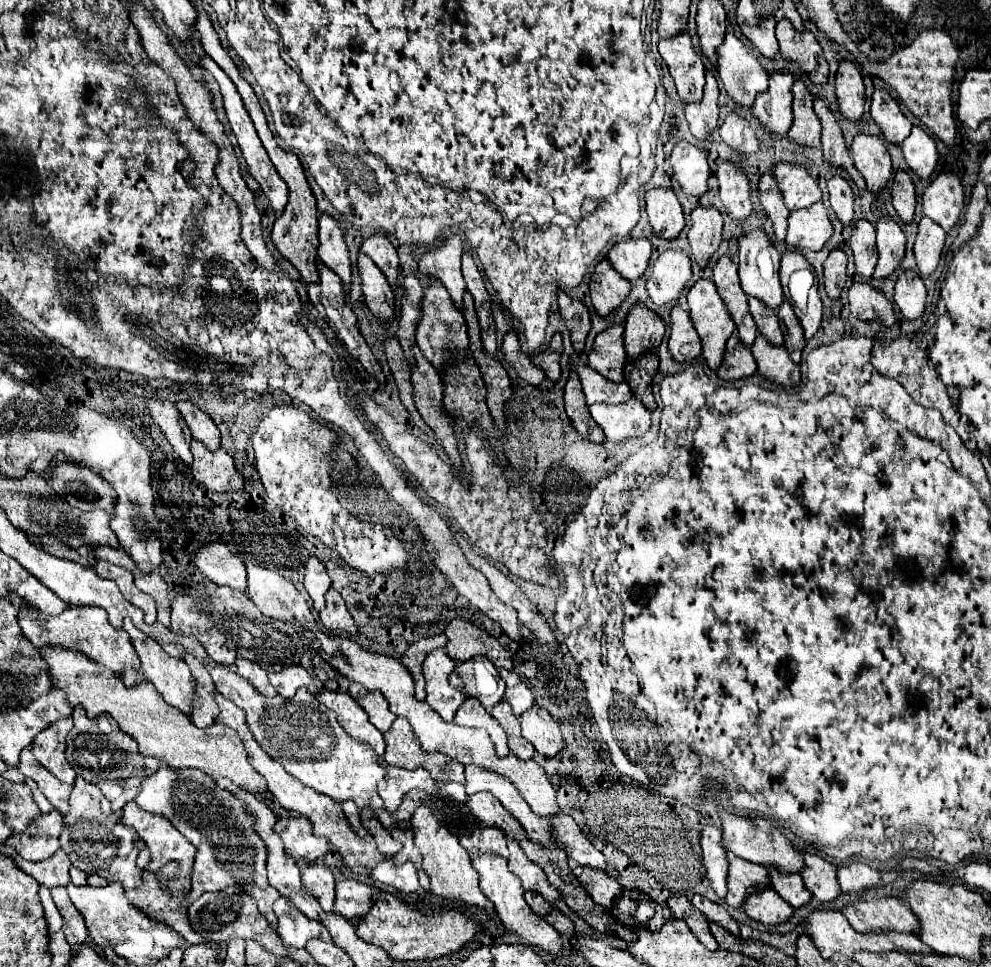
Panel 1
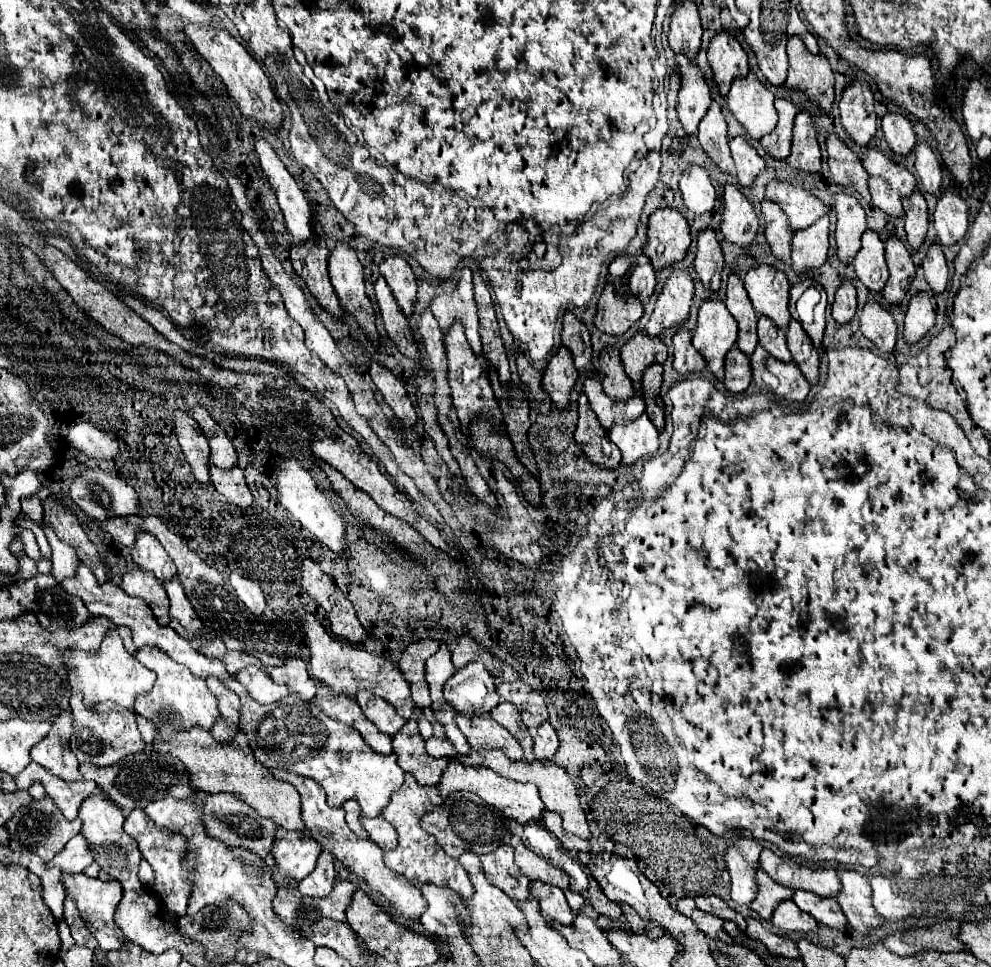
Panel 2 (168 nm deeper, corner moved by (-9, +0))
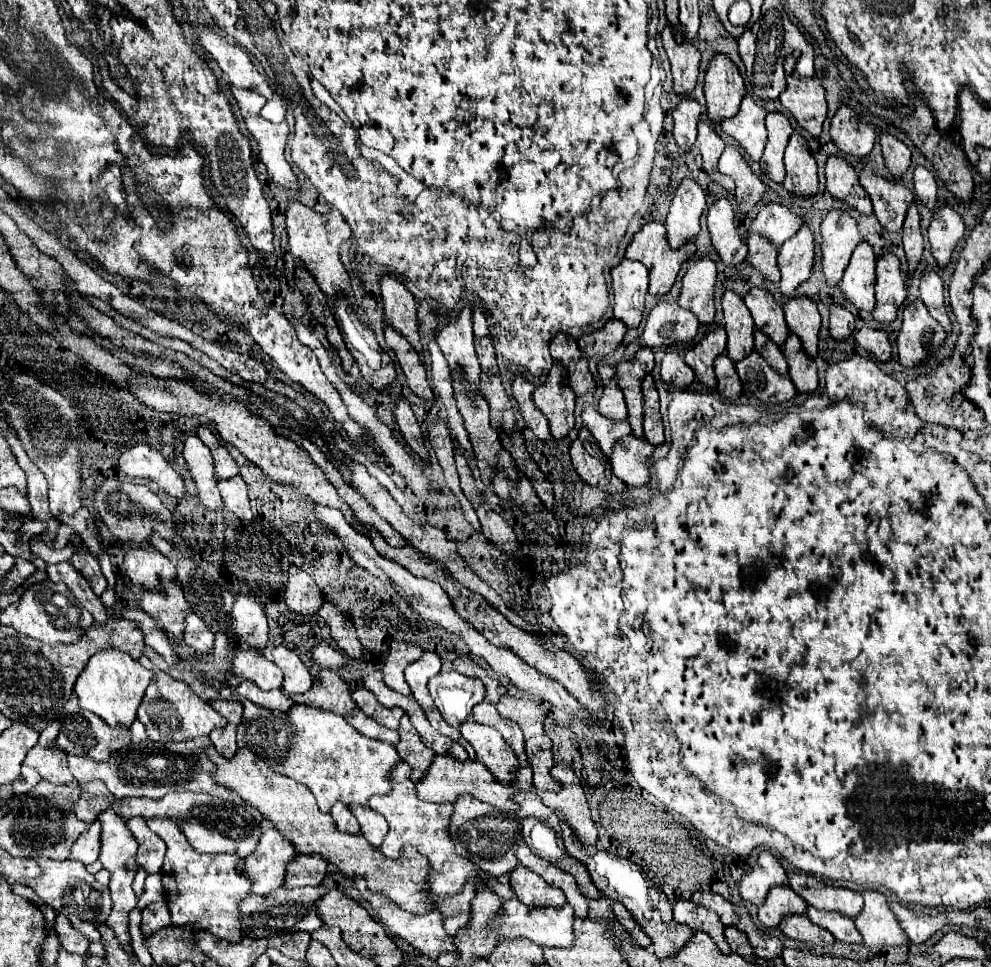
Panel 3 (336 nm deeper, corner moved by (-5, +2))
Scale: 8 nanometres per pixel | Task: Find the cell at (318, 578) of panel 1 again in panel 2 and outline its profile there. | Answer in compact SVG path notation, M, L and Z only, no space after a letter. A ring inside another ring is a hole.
M306 559L304 561L304 567L302 567L302 587L304 587L304 593L308 593L318 607L322 607L324 611L328 611L330 607L330 601L328 597L334 593L336 585L332 581L330 575L326 575L320 565L312 559Z

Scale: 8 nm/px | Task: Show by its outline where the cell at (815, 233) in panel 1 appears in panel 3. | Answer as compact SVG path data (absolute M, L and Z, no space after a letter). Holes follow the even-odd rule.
M802 225L796 237L790 237L778 251L778 269L782 273L780 293L792 295L798 285L802 285L814 265L814 235Z

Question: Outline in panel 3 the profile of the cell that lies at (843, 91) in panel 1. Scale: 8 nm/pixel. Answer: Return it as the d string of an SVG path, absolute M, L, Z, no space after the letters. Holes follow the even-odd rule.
M842 105L830 123L830 139L832 143L854 157L864 157L874 147L874 129L848 107Z

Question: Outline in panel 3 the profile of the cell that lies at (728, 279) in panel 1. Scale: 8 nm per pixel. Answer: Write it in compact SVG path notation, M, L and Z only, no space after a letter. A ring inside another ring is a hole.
M734 291L724 293L722 309L724 309L724 329L728 335L726 355L736 363L748 357L754 349L754 321L744 301Z

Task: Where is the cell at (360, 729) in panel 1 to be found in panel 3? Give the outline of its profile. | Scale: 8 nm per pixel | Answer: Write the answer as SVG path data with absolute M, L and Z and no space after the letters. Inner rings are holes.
M322 669L314 677L312 689L308 693L296 695L292 699L296 703L306 703L306 705L312 705L312 707L318 707L324 711L340 713L356 731L360 731L362 735L366 735L370 739L388 741L392 745L396 745L396 741L400 741L398 731L384 729L384 725L372 721L356 707L354 699L350 697L350 689L348 689L346 681L332 669Z

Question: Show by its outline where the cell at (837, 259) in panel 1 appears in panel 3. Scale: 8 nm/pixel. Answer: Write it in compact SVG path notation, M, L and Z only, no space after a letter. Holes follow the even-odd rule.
M832 305L830 307L830 337L836 341L844 341L852 333L854 333L854 315L840 305Z

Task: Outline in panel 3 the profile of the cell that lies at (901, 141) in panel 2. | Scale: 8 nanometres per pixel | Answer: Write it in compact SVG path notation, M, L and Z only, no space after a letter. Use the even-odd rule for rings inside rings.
M882 135L880 145L882 145L882 157L888 171L894 177L902 177L902 173L910 167L910 149L902 141L894 139L892 135Z

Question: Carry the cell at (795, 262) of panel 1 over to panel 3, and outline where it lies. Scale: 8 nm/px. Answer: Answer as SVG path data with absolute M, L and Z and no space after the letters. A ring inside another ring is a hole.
M798 297L786 303L784 313L788 331L798 335L806 355L816 357L818 329L820 329L820 313L816 309L816 303L808 297Z

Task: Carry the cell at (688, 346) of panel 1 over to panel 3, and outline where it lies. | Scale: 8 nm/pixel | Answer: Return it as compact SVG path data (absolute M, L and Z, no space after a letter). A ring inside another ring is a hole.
M670 349L664 355L660 377L662 377L664 383L670 383L670 385L686 389L694 381L694 371L684 363L684 359L682 359L682 355L678 351Z

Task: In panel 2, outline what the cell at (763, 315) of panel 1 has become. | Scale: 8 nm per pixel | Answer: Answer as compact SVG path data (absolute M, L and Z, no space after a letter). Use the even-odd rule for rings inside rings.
M760 315L760 319L758 319L758 341L760 341L760 345L762 345L770 355L774 355L776 359L780 359L780 361L792 361L792 355L790 355L788 345L786 345L786 331L780 331L780 327L772 325L772 319L762 319L762 317L764 317L764 315Z

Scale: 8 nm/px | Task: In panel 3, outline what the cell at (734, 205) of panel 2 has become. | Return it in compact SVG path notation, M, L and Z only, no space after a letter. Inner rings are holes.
M718 199L708 211L708 231L712 247L724 265L738 265L746 259L748 249L734 225L734 207L728 199Z

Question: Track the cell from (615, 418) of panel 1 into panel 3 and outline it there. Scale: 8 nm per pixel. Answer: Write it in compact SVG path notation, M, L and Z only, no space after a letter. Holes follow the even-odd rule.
M634 435L624 437L612 457L612 473L630 487L644 487L650 483L650 465L652 465L654 447L646 439L636 439Z

